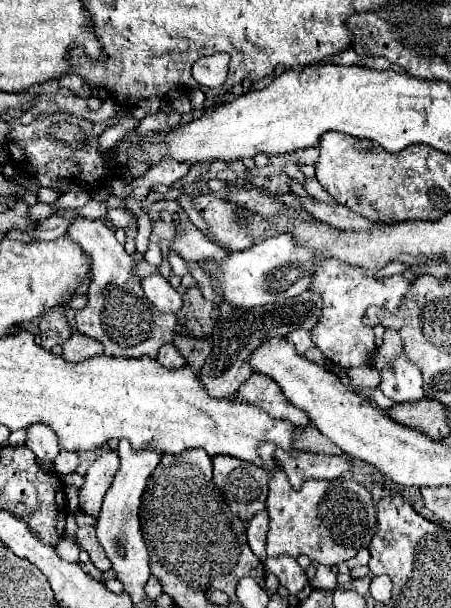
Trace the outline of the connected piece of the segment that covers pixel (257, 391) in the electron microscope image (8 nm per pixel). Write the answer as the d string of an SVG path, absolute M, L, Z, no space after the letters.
M253 372L253 376L245 384L241 384L239 398L249 404L259 406L261 410L265 410L273 418L289 420L295 426L309 424L309 414L305 414L303 410L289 404L289 400L283 396L279 384L265 374Z

